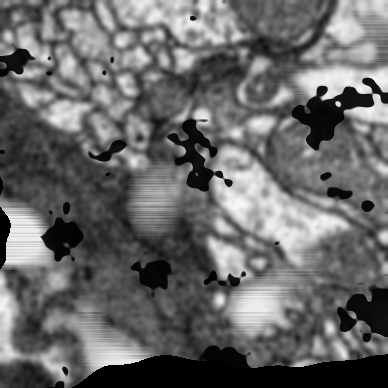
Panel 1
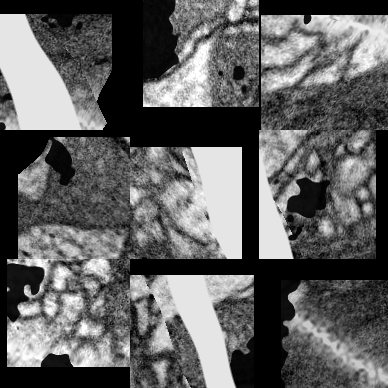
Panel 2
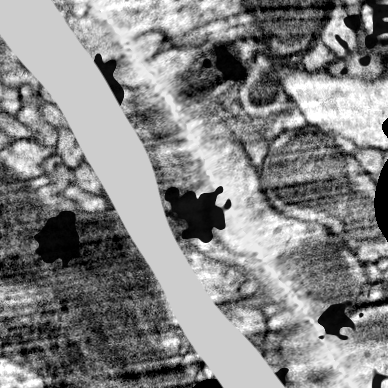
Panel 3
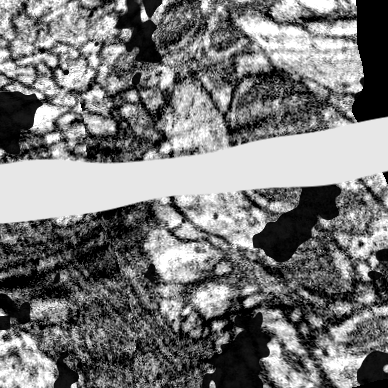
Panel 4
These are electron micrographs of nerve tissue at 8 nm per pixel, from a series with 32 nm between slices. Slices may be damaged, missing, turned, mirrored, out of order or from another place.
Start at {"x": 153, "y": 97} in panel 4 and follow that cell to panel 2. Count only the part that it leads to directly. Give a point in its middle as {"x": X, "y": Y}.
{"x": 142, "y": 216}

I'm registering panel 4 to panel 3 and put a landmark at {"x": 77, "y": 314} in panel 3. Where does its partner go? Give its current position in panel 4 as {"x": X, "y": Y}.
{"x": 98, "y": 316}

